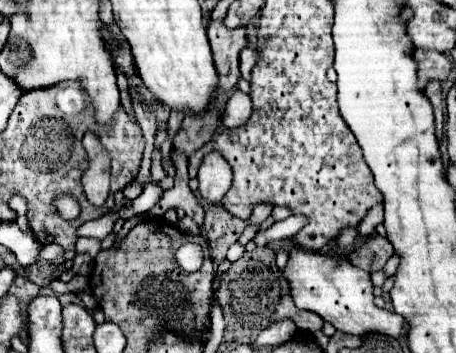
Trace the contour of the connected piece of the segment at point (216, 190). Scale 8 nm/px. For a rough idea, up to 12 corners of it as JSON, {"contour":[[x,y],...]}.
{"contour":[[218,151],[198,169],[200,195],[218,203],[232,185],[232,169]]}

